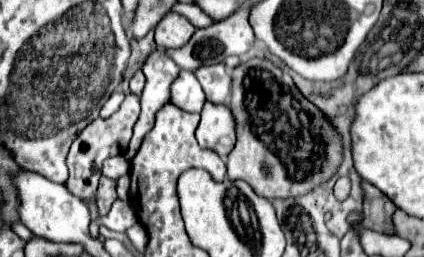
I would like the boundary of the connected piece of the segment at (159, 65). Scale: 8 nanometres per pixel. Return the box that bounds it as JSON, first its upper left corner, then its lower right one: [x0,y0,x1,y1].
[124,49,180,161]

